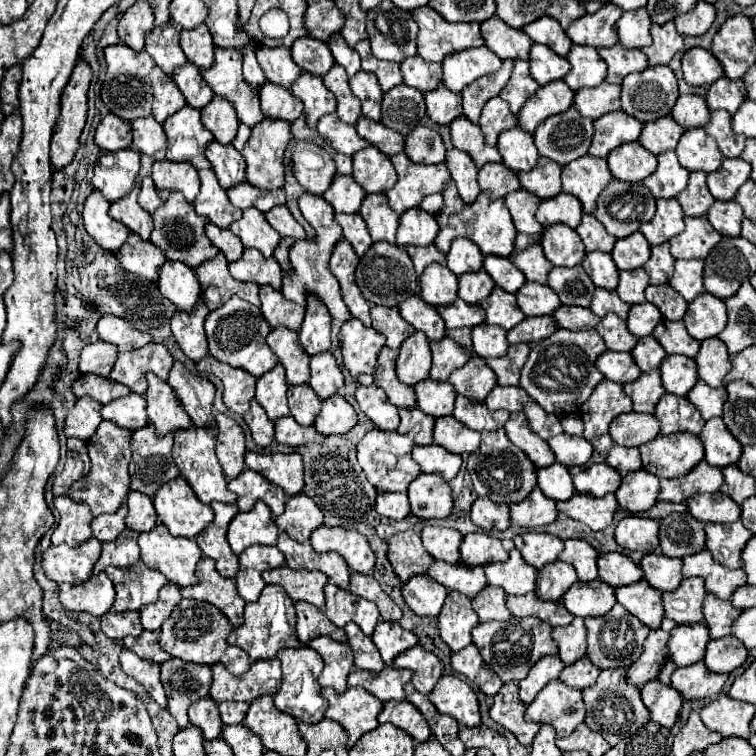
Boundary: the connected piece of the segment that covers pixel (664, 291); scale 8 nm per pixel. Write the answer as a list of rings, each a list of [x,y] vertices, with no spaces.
[[[649,285],[645,289],[645,297],[669,321],[683,319],[683,313],[687,311],[687,301],[675,289],[671,289],[669,285]]]

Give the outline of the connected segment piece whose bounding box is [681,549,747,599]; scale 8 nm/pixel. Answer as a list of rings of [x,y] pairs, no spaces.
[[[707,549],[685,557],[681,573],[683,577],[703,577],[705,589],[721,599],[729,599],[739,585],[747,583],[743,569],[727,569],[725,565],[719,565]]]

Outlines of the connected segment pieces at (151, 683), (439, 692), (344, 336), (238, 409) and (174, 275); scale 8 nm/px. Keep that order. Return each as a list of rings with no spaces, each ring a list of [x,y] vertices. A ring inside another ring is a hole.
[[[127,649],[121,651],[119,661],[121,661],[121,669],[137,683],[141,683],[153,701],[157,701],[161,707],[167,707],[167,697],[159,681],[159,663],[145,661]]]
[[[443,675],[429,693],[429,701],[439,709],[439,713],[451,715],[465,727],[481,723],[475,691],[455,675]]]
[[[349,319],[339,331],[339,341],[345,367],[353,377],[375,371],[377,353],[385,345],[385,337],[379,331],[375,331],[373,327],[365,327],[357,319]]]
[[[207,355],[197,363],[199,373],[213,373],[223,381],[223,403],[239,415],[245,415],[251,399],[255,397],[255,377],[239,367],[219,363],[215,357]]]
[[[165,261],[159,267],[157,285],[161,295],[167,297],[179,311],[195,309],[201,295],[201,285],[195,271],[183,265],[183,261]]]

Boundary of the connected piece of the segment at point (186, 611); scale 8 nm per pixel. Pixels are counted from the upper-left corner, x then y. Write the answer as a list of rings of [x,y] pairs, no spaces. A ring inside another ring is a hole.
[[[183,599],[161,627],[161,647],[177,659],[201,663],[201,665],[223,663],[229,673],[241,675],[251,667],[251,659],[247,657],[247,653],[243,653],[243,649],[227,645],[227,635],[231,631],[233,625],[217,607],[195,599]]]

